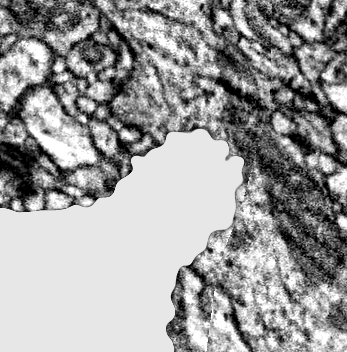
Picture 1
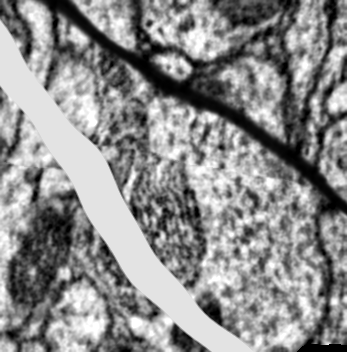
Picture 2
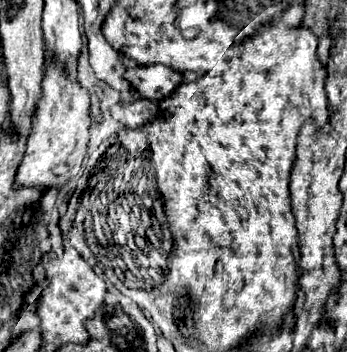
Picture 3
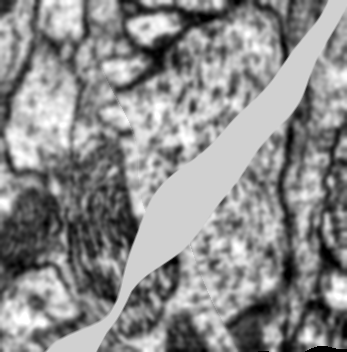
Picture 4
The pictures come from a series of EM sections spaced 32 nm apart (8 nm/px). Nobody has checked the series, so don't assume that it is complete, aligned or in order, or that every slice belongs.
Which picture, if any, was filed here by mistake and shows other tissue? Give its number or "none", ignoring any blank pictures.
1

